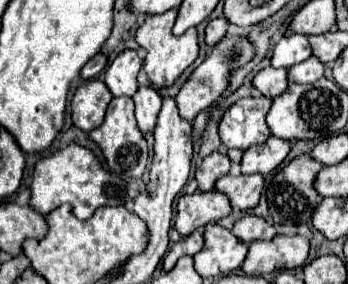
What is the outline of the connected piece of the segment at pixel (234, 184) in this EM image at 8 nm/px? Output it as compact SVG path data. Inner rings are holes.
M226 174L216 180L216 190L224 192L230 198L232 206L242 210L250 210L258 204L262 186L264 186L264 180L260 174L250 174L250 176Z

